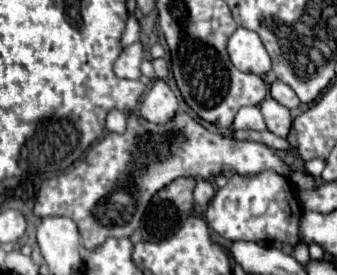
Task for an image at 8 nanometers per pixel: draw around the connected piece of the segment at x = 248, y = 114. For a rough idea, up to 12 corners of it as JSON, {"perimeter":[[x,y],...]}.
{"perimeter":[[258,106],[240,108],[234,130],[266,130]]}

